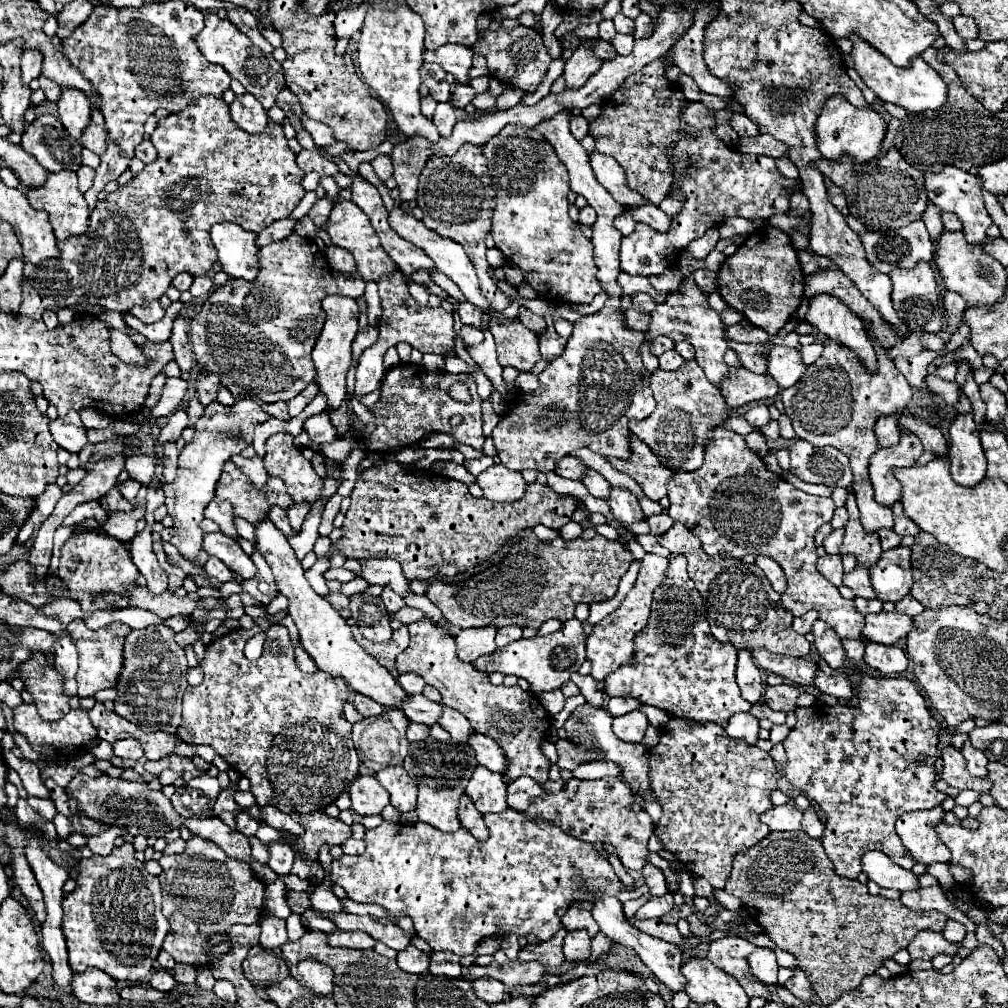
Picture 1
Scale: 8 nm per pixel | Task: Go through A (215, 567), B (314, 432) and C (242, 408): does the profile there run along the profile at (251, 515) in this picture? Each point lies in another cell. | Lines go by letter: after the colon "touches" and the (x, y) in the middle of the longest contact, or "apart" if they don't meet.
A: apart
B: apart
C: touches (219, 477)

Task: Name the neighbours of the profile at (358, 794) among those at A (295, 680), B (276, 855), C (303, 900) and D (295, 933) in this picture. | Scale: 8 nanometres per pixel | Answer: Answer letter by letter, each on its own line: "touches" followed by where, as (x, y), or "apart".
A: touches (350, 782)
B: apart
C: apart
D: apart

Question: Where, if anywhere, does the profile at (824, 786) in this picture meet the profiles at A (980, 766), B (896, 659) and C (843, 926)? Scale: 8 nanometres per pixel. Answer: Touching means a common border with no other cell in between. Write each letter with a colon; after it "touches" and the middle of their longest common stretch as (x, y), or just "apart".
A: apart
B: touches (890, 676)
C: touches (833, 863)

